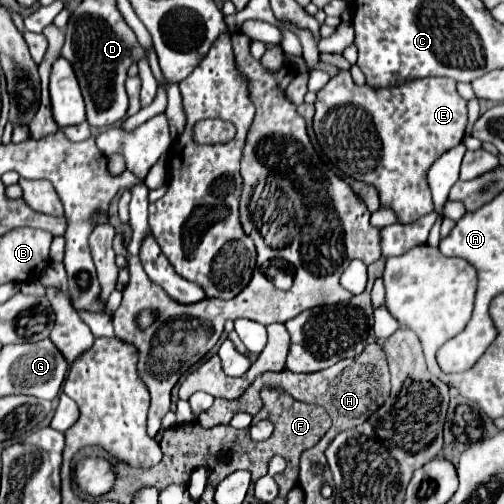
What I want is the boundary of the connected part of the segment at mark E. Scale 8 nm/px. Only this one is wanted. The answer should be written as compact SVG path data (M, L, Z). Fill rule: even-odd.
M344 70L318 92L314 116L314 132L324 152L334 158L334 164L344 172L344 176L376 186L380 192L380 204L390 206L402 224L410 224L412 220L432 212L432 196L426 182L426 172L434 160L462 142L466 124L466 100L458 94L452 78L424 78L390 88L370 88L356 86L350 72Z

